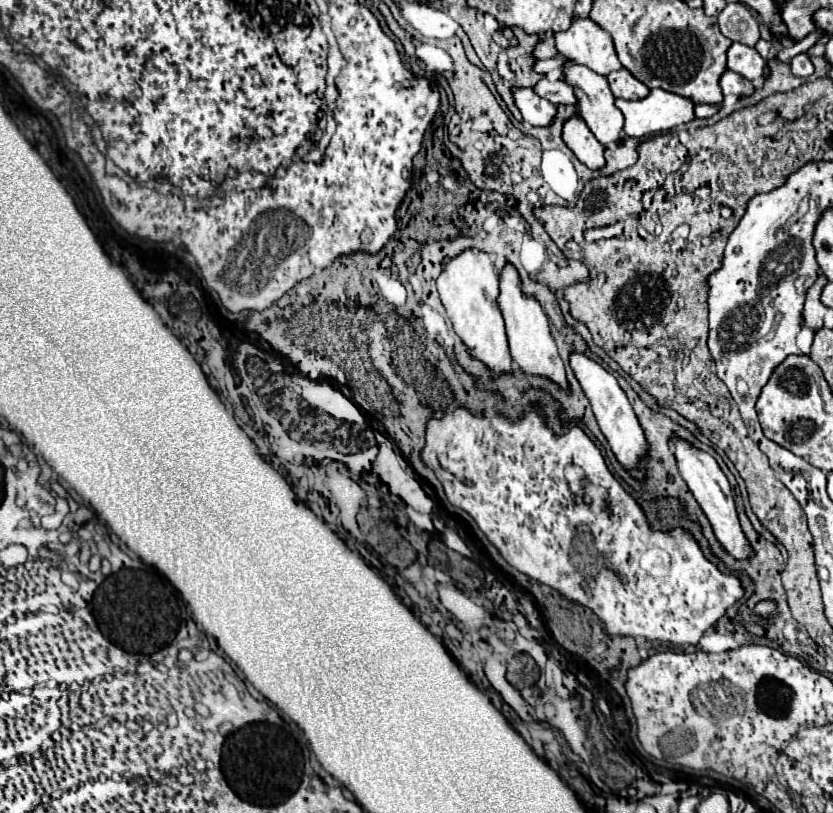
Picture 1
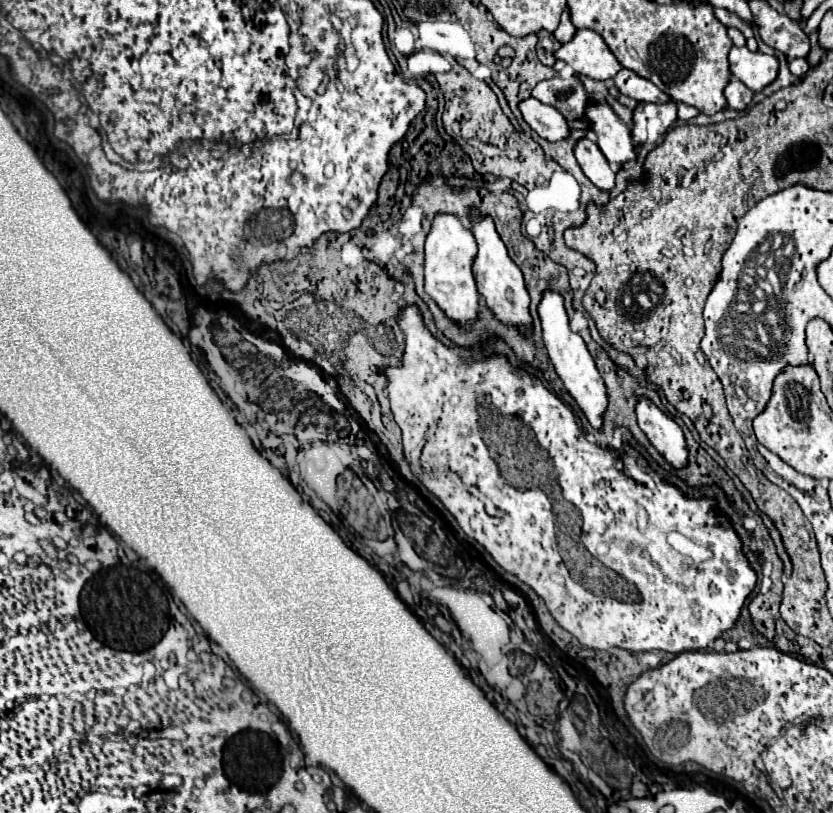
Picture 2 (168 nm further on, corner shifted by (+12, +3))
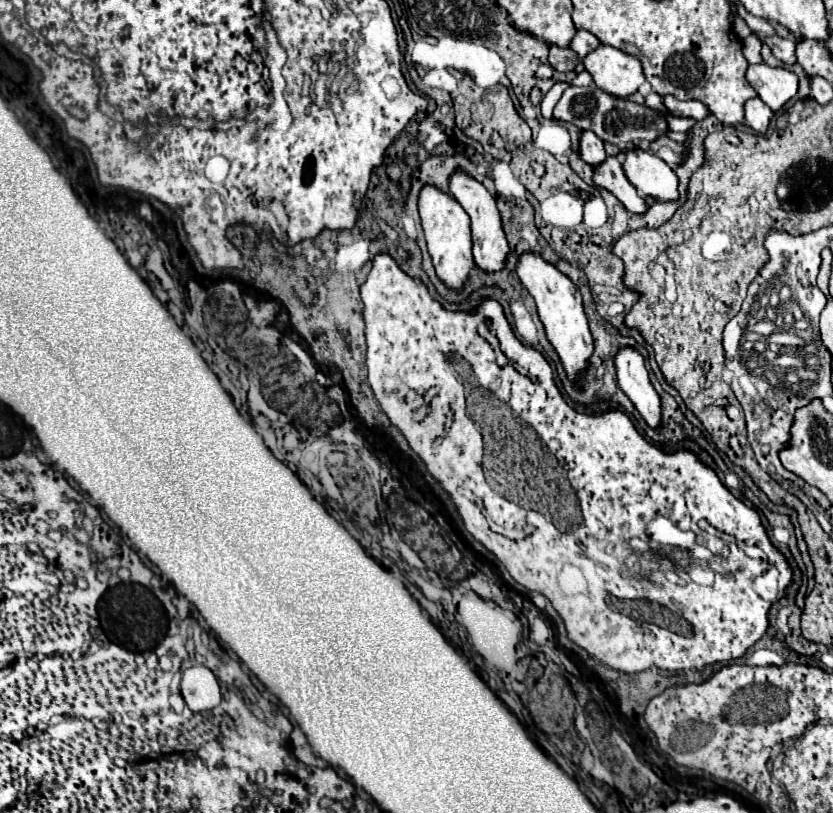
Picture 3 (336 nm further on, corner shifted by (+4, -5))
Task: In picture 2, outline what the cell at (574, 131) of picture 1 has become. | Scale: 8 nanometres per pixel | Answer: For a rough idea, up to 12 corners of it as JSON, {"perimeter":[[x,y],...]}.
{"perimeter":[[586,137],[574,145],[584,175],[598,187],[614,187],[614,171]]}

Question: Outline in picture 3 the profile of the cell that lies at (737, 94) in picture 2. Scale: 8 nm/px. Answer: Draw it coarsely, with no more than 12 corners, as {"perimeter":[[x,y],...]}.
{"perimeter":[[760,99],[746,103],[746,125],[766,133],[772,109]]}

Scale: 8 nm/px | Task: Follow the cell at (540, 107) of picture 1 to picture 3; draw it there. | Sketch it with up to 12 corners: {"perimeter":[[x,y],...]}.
{"perimeter":[[592,133],[580,135],[580,157],[590,165],[606,161],[604,143]]}

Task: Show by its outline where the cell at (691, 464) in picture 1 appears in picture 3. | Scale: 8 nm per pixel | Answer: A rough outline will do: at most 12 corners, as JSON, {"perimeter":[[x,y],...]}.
{"perimeter":[[630,345],[614,355],[618,387],[650,427],[660,425],[660,397],[644,357]]}

